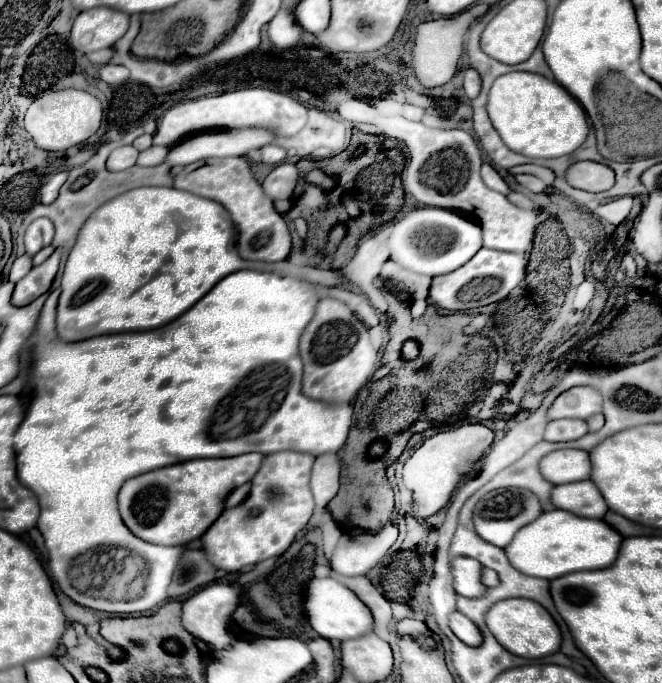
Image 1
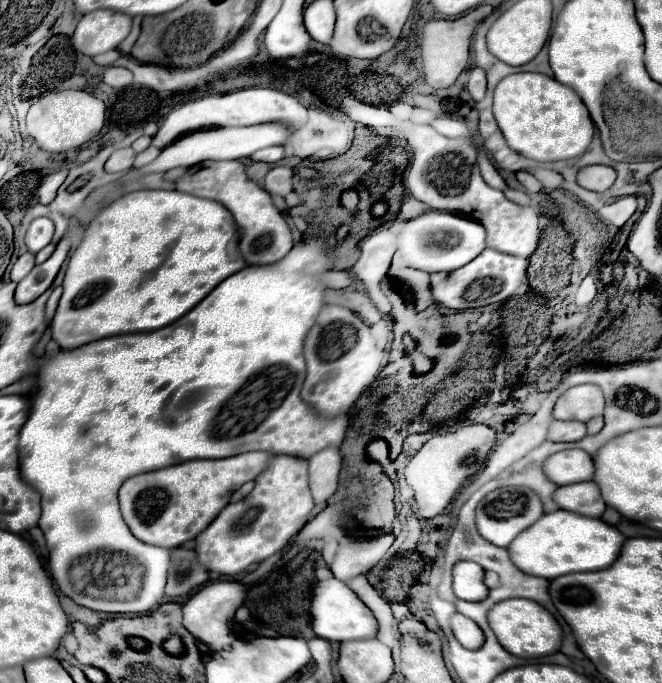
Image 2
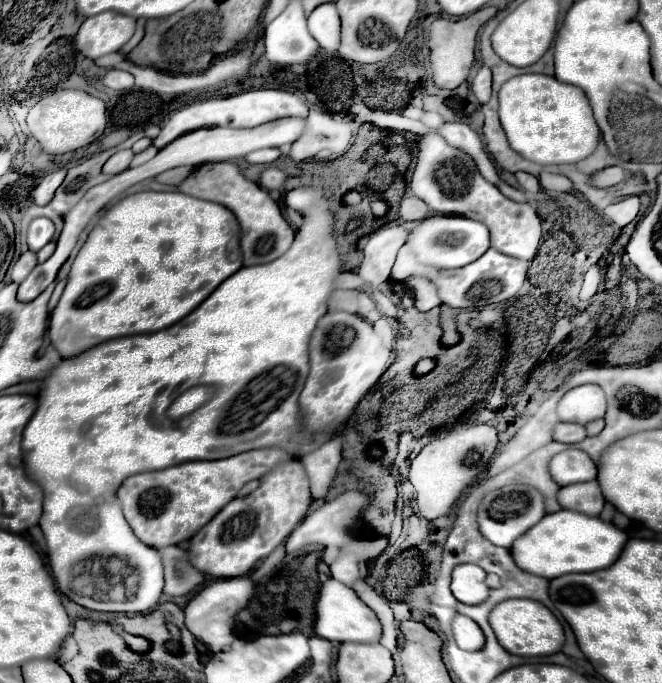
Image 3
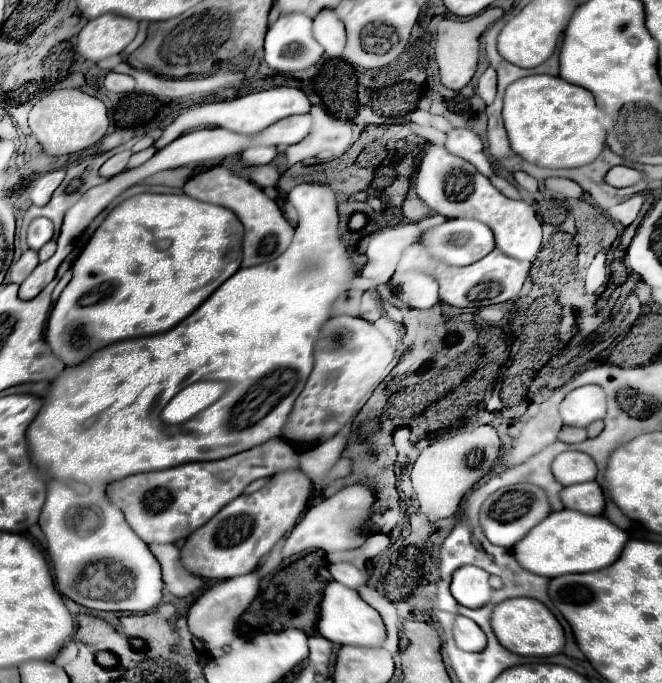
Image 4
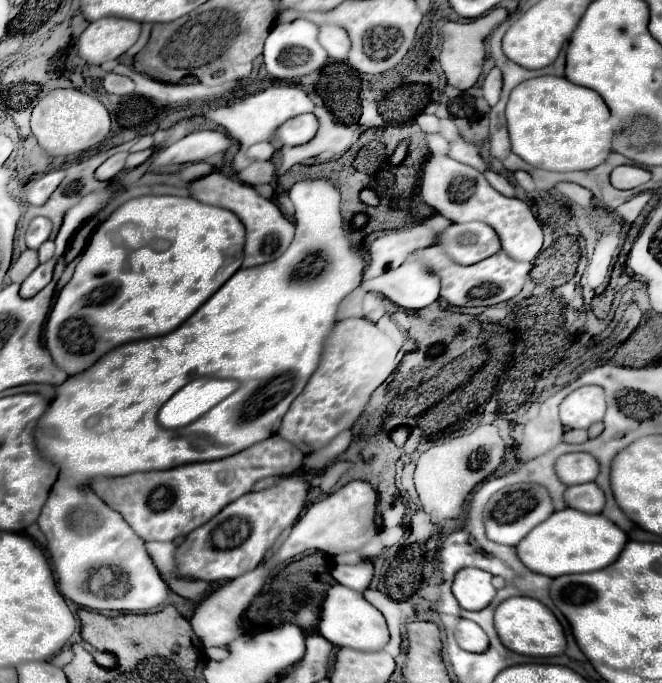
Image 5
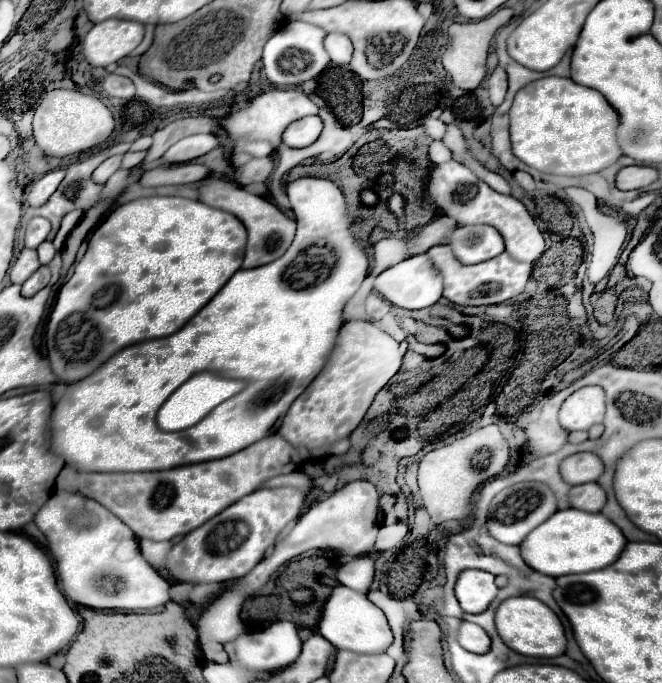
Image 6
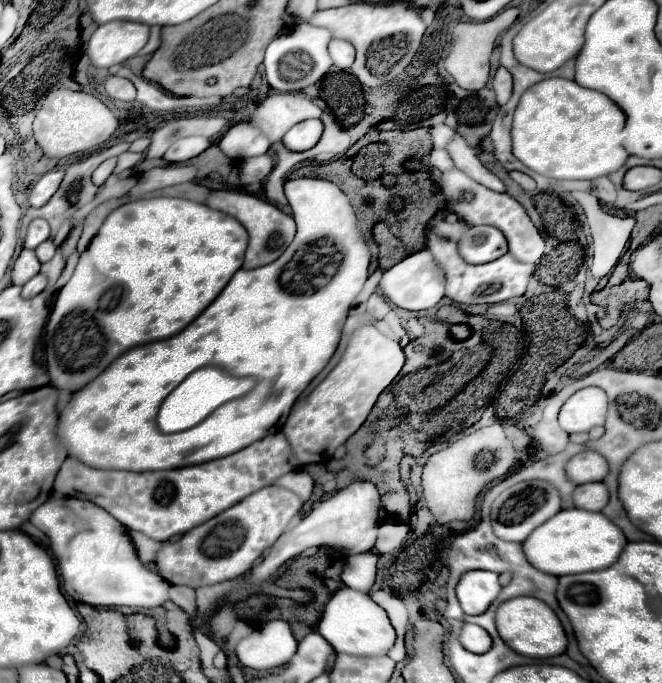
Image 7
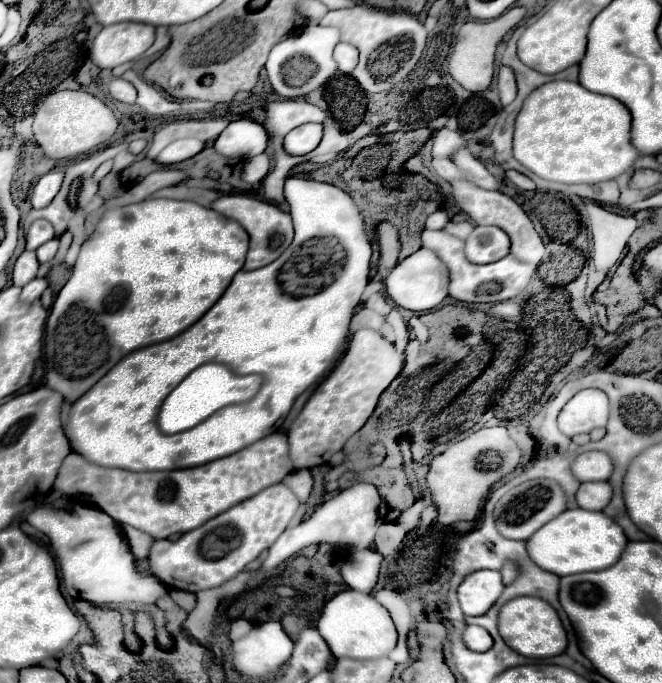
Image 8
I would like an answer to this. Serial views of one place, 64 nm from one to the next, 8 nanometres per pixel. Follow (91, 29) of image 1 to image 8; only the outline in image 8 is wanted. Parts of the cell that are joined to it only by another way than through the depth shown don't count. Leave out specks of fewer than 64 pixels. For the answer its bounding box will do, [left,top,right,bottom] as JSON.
[90,22,154,68]

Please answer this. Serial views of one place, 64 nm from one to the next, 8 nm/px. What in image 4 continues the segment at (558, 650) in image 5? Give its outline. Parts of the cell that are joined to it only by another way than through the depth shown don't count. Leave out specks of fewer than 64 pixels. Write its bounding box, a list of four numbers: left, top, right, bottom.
[492,598,564,656]

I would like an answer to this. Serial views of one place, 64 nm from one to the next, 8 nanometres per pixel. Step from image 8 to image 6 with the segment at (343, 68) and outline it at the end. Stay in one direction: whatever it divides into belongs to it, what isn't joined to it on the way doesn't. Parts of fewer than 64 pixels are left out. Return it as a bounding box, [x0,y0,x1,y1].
[324,32,352,66]

